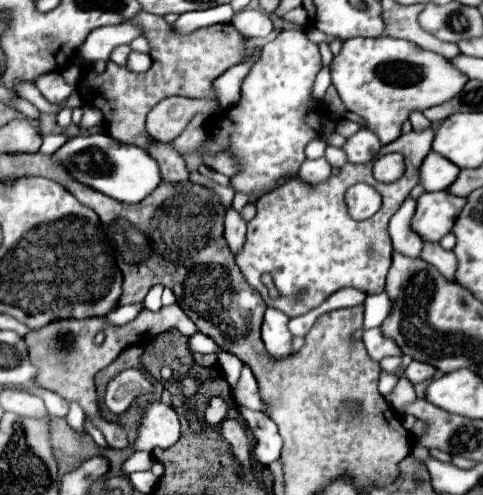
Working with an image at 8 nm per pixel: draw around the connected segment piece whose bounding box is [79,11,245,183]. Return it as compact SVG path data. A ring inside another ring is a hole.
M141 11L133 19L133 23L141 25L145 29L145 37L149 39L149 45L151 45L149 55L153 59L151 69L144 73L133 73L126 66L118 66L109 60L103 75L87 73L87 77L79 85L79 93L87 105L97 107L103 113L107 133L113 139L145 149L159 163L163 181L183 183L189 179L185 161L179 157L179 153L173 149L171 143L153 141L149 137L149 133L145 129L145 117L147 117L149 109L153 105L157 105L157 101L171 97L171 95L193 97L193 99L201 99L201 97L217 99L217 95L211 89L211 83L223 71L227 71L229 67L233 67L241 61L245 37L241 37L233 29L231 23L203 27L185 37L175 35L171 31L171 25L165 23L163 17L157 17L157 15L151 15L145 11Z

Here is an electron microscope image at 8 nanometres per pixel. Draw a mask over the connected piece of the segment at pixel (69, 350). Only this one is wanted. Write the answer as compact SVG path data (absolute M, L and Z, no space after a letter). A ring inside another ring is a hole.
M173 303L169 307L161 307L155 313L149 309L143 309L137 315L137 319L133 319L131 323L127 323L123 327L111 325L105 317L91 317L91 319L59 319L59 321L51 321L51 323L43 325L41 329L31 329L23 339L25 339L27 351L29 351L29 361L37 367L37 377L33 379L33 383L57 393L59 397L63 397L69 403L71 401L79 403L83 407L85 415L93 421L93 425L105 435L109 447L125 449L129 445L129 441L123 428L116 423L103 421L99 415L93 379L95 379L97 371L101 371L105 365L113 363L125 347L139 345L141 339L151 339L151 337L155 337L155 333L163 333L171 327L179 329L181 335L191 335L197 331L193 321L183 313L183 309L177 303ZM97 333L105 335L103 343L99 343L99 345L95 343Z

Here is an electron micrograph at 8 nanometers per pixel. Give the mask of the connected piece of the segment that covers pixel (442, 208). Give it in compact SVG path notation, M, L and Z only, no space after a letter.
M445 191L439 193L423 193L417 199L417 209L411 219L411 229L423 241L439 241L447 235L465 205L463 197L449 197Z

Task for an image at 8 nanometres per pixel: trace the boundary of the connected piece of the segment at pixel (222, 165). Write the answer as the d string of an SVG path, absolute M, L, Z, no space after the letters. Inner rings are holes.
M219 153L219 155L215 155L215 157L205 157L205 161L207 161L215 171L219 171L219 173L223 173L223 175L227 175L227 177L231 177L231 175L235 173L235 161L233 161L227 153Z

